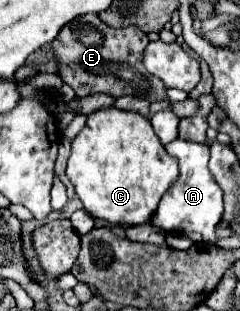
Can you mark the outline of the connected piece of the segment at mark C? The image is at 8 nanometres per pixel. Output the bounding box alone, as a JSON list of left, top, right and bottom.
[66,107,178,225]

